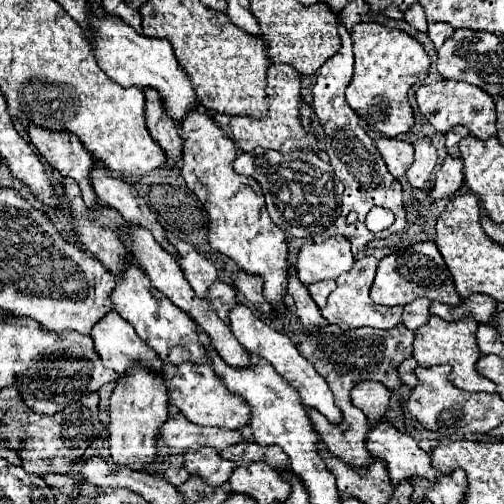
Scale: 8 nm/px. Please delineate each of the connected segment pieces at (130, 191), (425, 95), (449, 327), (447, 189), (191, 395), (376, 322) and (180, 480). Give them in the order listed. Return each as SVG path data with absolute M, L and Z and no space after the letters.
M96 160L92 172L90 172L90 180L94 186L94 192L98 196L98 200L114 210L118 210L126 222L130 224L138 224L146 230L152 232L152 236L156 238L156 242L168 250L172 256L176 256L174 246L166 240L164 228L160 226L160 222L156 220L156 216L152 214L152 210L148 208L148 204L144 202L144 198L138 196L136 188L120 178L112 178L106 174L106 168L100 160Z
M438 80L434 84L426 84L416 90L416 104L420 112L428 118L428 122L442 134L456 124L466 126L480 140L488 140L490 136L496 134L494 98L478 86L456 82L456 80Z
M430 316L430 322L422 326L422 330L416 330L416 338L414 338L414 358L418 360L418 366L430 368L436 364L450 364L452 366L450 382L454 386L458 386L460 390L468 390L468 392L494 394L496 384L484 378L476 370L476 362L482 356L478 342L476 342L476 328L478 328L478 322L474 322L472 318L458 320L458 322L446 322L440 316Z
M448 156L440 170L436 172L434 184L430 188L432 198L446 198L452 196L462 186L462 158Z
M182 362L176 366L174 378L168 382L168 392L170 392L170 404L176 406L190 422L200 424L200 426L218 426L218 428L232 428L240 430L242 426L248 424L250 410L242 398L236 394L230 394L222 380L214 374L214 368L210 362L206 364L192 364L192 362Z
M364 256L364 258L358 258L352 266L350 272L344 272L342 276L336 278L336 290L328 296L328 304L322 308L322 316L330 322L330 324L336 324L344 330L350 330L350 328L360 328L360 326L372 326L372 328L382 328L382 330L388 330L388 328L394 328L396 324L400 324L400 316L402 316L402 308L400 306L394 306L394 308L386 308L386 306L378 306L374 304L374 300L370 298L370 284L374 280L374 274L376 274L376 266L378 266L378 260L374 256Z
M168 468L168 470L164 472L164 478L170 480L170 482L178 488L178 486L182 486L182 484L190 478L190 474L186 472L186 468Z

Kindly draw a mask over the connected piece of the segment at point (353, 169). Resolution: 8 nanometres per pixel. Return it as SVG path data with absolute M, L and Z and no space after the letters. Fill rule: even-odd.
M338 16L338 36L340 36L340 42L342 42L340 50L326 64L322 64L322 68L318 70L312 94L314 94L314 112L320 120L320 124L324 126L324 136L326 136L324 142L326 142L326 152L328 152L328 158L330 158L330 166L334 168L334 174L338 176L338 180L344 184L342 216L336 220L336 224L332 228L324 230L322 234L314 234L312 240L314 242L324 242L330 236L344 236L352 244L352 254L358 254L358 252L364 250L364 246L370 240L388 238L390 234L394 234L398 230L404 230L404 226L406 226L406 208L404 208L404 200L402 200L400 182L388 172L388 168L386 168L382 156L378 154L372 138L366 134L366 130L362 126L362 118L346 102L344 90L346 90L346 86L352 78L354 58L352 58L352 40L350 40L350 34L348 34L346 26L342 24L342 16ZM372 206L384 206L384 208L392 210L394 216L396 216L394 226L384 230L384 232L378 232L378 234L370 232L364 224L364 218L366 218L366 214ZM350 212L358 214L356 224L346 222L346 216Z

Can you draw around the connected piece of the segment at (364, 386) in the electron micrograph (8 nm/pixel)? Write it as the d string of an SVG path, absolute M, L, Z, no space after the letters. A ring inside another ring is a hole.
M358 382L352 390L352 402L366 414L368 422L376 422L386 414L390 398L392 390L388 390L382 382Z

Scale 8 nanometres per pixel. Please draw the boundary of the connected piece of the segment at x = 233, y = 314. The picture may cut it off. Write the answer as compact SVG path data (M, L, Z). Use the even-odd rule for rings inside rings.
M236 304L232 306L230 310L230 330L234 332L234 336L238 338L238 342L252 354L258 354L262 358L266 358L274 370L290 382L290 386L300 394L304 406L310 406L310 408L316 408L318 412L322 412L330 422L338 424L340 422L340 410L336 408L334 404L334 396L332 392L328 390L328 384L324 382L324 378L314 370L314 366L300 356L300 352L296 350L296 346L292 344L292 340L286 336L286 334L280 334L276 332L274 328L270 328L268 324L264 324L258 316L254 316L254 312L250 308L246 308L244 304Z

